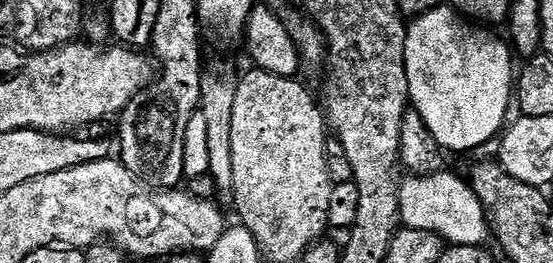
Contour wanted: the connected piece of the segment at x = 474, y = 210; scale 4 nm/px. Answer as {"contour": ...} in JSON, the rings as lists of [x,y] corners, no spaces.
{"contour":[[[411,174],[401,180],[400,207],[402,223],[412,231],[427,231],[441,235],[447,244],[455,247],[480,247],[492,239],[490,220],[486,206],[476,197],[473,186],[458,175],[430,175],[421,177]]]}

